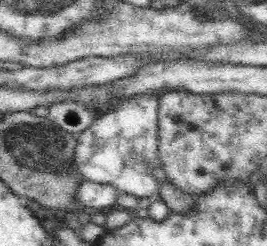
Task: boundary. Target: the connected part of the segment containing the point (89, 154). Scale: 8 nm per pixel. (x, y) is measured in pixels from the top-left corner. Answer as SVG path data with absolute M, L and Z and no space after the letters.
M136 94L136 96L120 96L120 98L116 98L116 104L112 105L110 109L107 110L106 113L101 114L100 116L96 116L96 119L93 123L78 134L77 137L77 146L75 151L75 164L73 168L71 168L71 174L73 176L77 176L79 181L90 181L92 183L100 183L100 184L110 184L114 186L118 192L125 193L129 195L134 195L141 198L160 198L159 195L159 177L162 176L161 166L158 161L157 156L157 119L158 119L158 97L156 94Z

